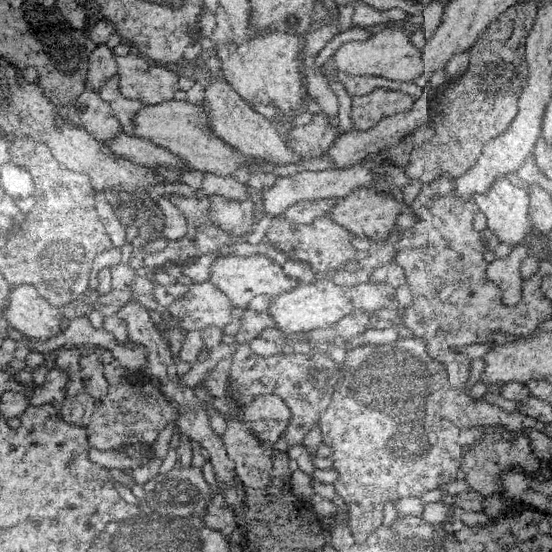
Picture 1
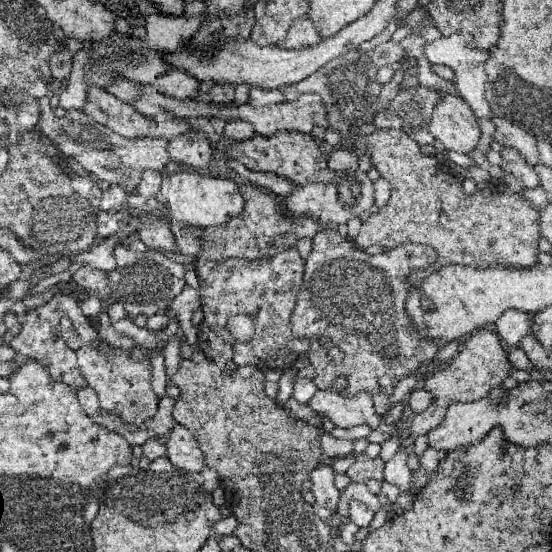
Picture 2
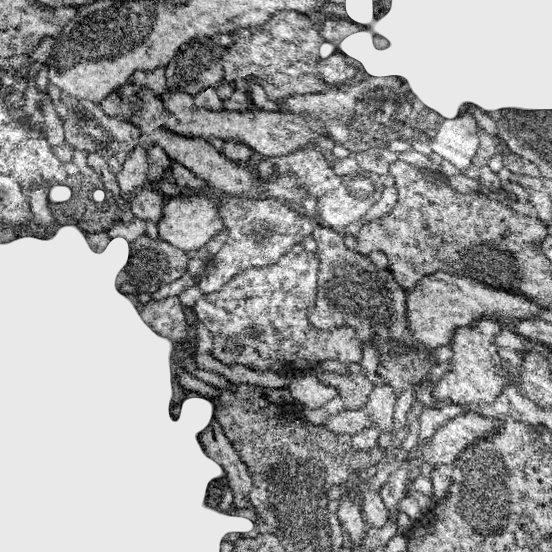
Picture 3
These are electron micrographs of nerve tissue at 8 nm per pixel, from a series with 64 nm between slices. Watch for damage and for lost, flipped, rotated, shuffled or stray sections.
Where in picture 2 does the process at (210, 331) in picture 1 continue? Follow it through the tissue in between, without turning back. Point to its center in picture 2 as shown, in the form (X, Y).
(145, 283)

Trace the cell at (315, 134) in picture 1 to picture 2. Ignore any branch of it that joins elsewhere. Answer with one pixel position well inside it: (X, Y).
(302, 34)

